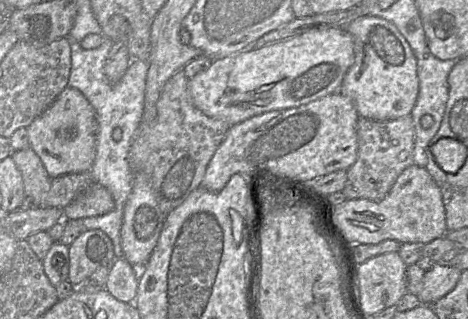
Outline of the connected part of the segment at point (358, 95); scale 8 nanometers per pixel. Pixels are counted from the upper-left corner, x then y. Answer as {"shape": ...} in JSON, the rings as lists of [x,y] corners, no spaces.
{"shape":[[[363,16],[345,29],[354,41],[355,60],[337,92],[354,103],[361,118],[389,121],[410,115],[419,93],[417,59],[396,26],[382,18]]]}

